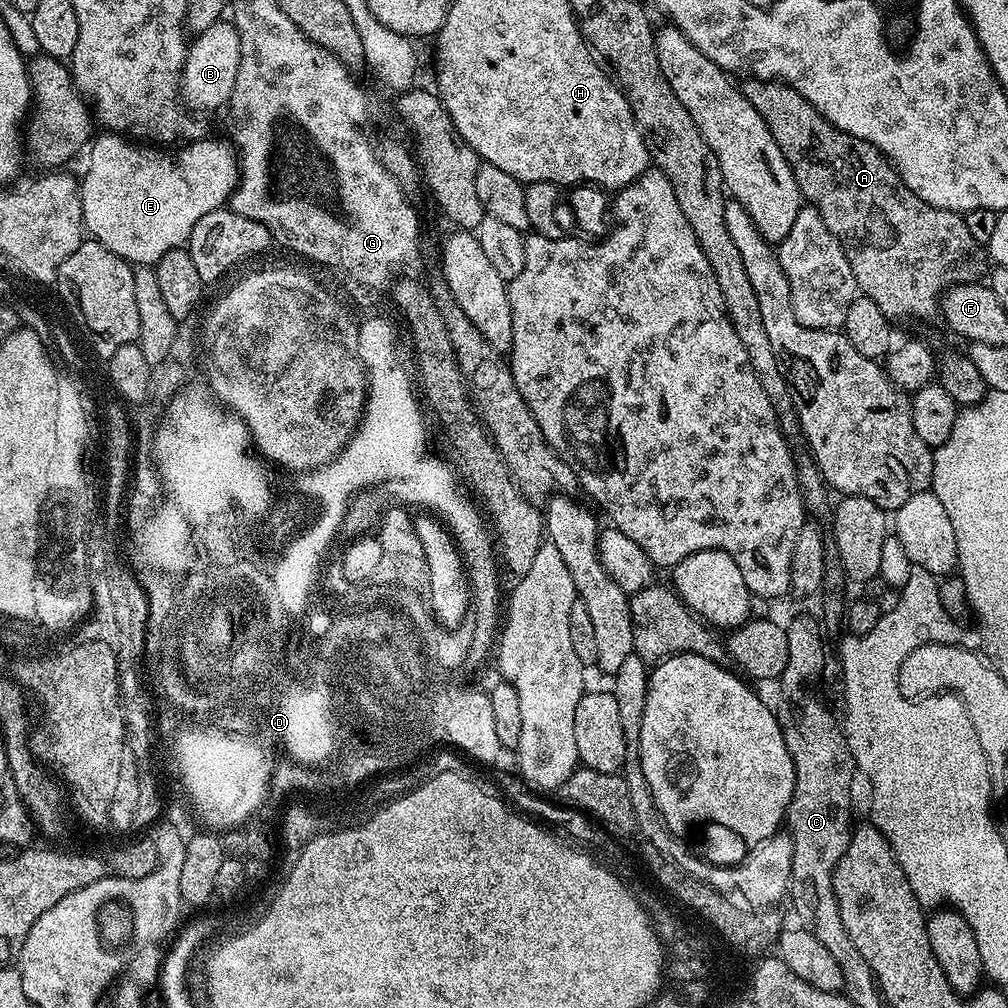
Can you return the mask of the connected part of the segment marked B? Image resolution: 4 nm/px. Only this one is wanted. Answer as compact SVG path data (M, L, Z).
M221 18L214 26L206 26L206 30L195 33L188 45L186 62L180 75L183 103L200 114L204 114L207 108L223 109L232 96L234 82L238 78L239 61L240 39L235 24Z

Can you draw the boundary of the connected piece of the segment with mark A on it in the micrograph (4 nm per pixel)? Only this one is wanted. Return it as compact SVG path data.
M748 78L742 84L742 91L750 106L762 114L770 134L774 134L774 142L778 142L798 182L801 197L816 207L818 214L822 214L822 222L830 226L830 234L838 238L850 262L850 270L854 270L857 289L878 302L888 320L899 322L911 316L916 320L928 320L932 315L937 315L941 296L953 284L971 284L985 275L985 249L974 242L963 215L922 202L918 194L900 183L900 175L893 168L892 161L887 160L873 144L838 130L838 126L814 110L814 106L810 106L810 102L806 102L798 90L777 79Z

